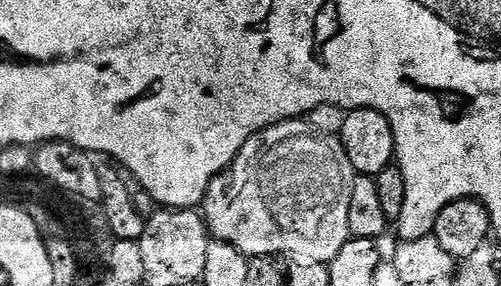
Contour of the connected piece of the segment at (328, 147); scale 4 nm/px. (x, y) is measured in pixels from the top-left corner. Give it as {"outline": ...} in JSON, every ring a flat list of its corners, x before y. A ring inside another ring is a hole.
{"outline":[[289,120,279,122,276,126,267,126,262,132,250,136,250,140,246,140,246,144,240,151,242,158,248,158,252,162,260,162,260,168,256,170,258,188,260,188,264,212,272,220,272,224,262,224,262,228,266,230,268,236,266,234,254,236,254,226,240,224,242,220,236,220,236,214,232,214,232,208,228,208,224,188,228,190,228,186,232,186,232,178,226,176,226,170,216,175,208,183,208,191,204,194,202,217,204,223,208,225,209,235,215,241,230,244,239,254,243,254,252,260,282,252,297,253,304,262,334,260,334,256,338,256,338,252,342,252,342,248,347,244,350,237,347,210,350,204,352,182,357,176,356,169,350,164,339,137,318,136,314,132,310,132,307,121]]}

